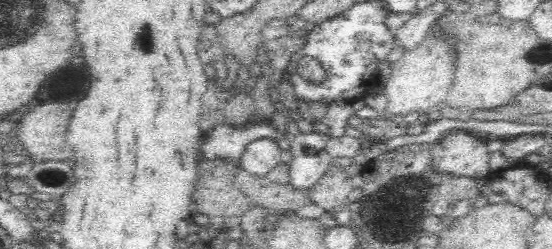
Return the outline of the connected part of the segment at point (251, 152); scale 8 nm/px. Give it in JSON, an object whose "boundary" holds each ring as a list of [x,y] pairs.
{"boundary":[[[260,138],[252,141],[242,154],[240,168],[265,181],[268,173],[282,162],[282,151],[275,139]]]}

